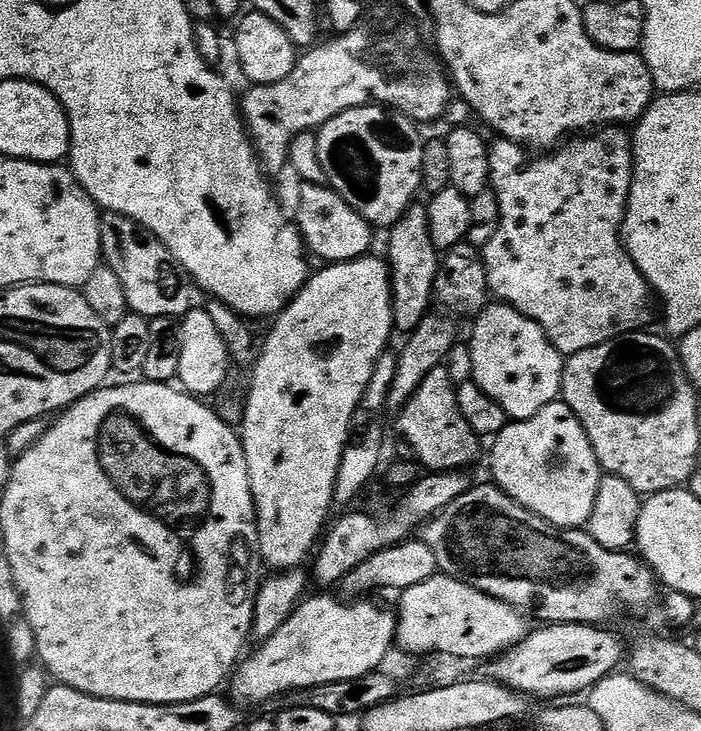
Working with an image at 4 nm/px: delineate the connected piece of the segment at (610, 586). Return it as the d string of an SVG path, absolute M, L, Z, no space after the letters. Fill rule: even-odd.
M484 484L481 488L476 488L476 486L469 487L468 492L462 494L462 498L450 502L450 506L446 506L441 510L440 515L432 517L430 523L423 529L423 532L425 532L422 532L422 539L430 546L431 550L434 550L437 566L443 575L453 576L455 580L466 582L471 588L486 594L490 598L498 598L502 602L506 602L506 606L515 608L517 612L525 617L531 618L533 621L535 621L534 619L541 620L538 622L544 626L564 623L604 626L608 624L607 620L614 619L619 612L636 612L639 608L646 607L655 598L658 581L652 569L644 563L643 559L637 558L635 555L632 557L632 554L628 552L611 552L606 550L602 546L598 546L598 542L594 542L594 538L589 536L587 531L573 530L571 528L555 528L554 525L547 524L545 520L538 518L530 510L526 510L518 501L511 500L499 486L489 484Z

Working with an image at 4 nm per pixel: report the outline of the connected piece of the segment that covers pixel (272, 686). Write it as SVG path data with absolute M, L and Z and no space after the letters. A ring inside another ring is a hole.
M311 596L301 600L296 605L292 617L276 631L275 635L265 641L252 657L249 655L239 665L231 681L231 684L233 683L231 695L237 701L245 700L248 704L260 704L271 696L283 697L288 692L299 688L314 688L322 686L323 683L362 678L363 675L377 671L383 665L380 663L387 658L388 651L393 651L398 617L395 611L387 612L386 609L371 604L371 599L368 598L345 602L340 598L335 600L332 596Z

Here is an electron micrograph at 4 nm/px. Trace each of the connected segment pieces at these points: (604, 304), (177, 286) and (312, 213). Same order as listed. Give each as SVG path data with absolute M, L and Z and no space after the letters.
M608 126L595 134L569 139L551 154L532 158L529 164L529 153L520 145L503 138L497 141L490 148L490 188L496 194L498 223L494 238L482 250L491 295L538 322L548 341L565 357L602 346L602 342L610 342L627 332L647 329L652 320L648 309L650 289L622 239L632 185L629 133L623 127Z
M104 212L100 217L100 251L107 267L112 268L122 281L126 302L135 315L154 321L167 316L183 318L192 311L194 285L191 276L176 261L174 254L166 250L164 243L140 224L117 212Z
M304 184L301 189L300 205L296 208L294 220L300 235L304 237L307 251L313 257L321 256L324 262L344 264L373 251L373 225L364 220L362 214L354 211L333 188L323 184Z

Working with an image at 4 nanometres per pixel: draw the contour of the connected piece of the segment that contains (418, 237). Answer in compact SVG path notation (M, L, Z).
M420 202L413 204L408 213L392 225L387 236L386 259L392 270L392 323L397 333L410 334L430 314L428 307L434 304L436 275L442 261L441 253L430 238L427 207Z

